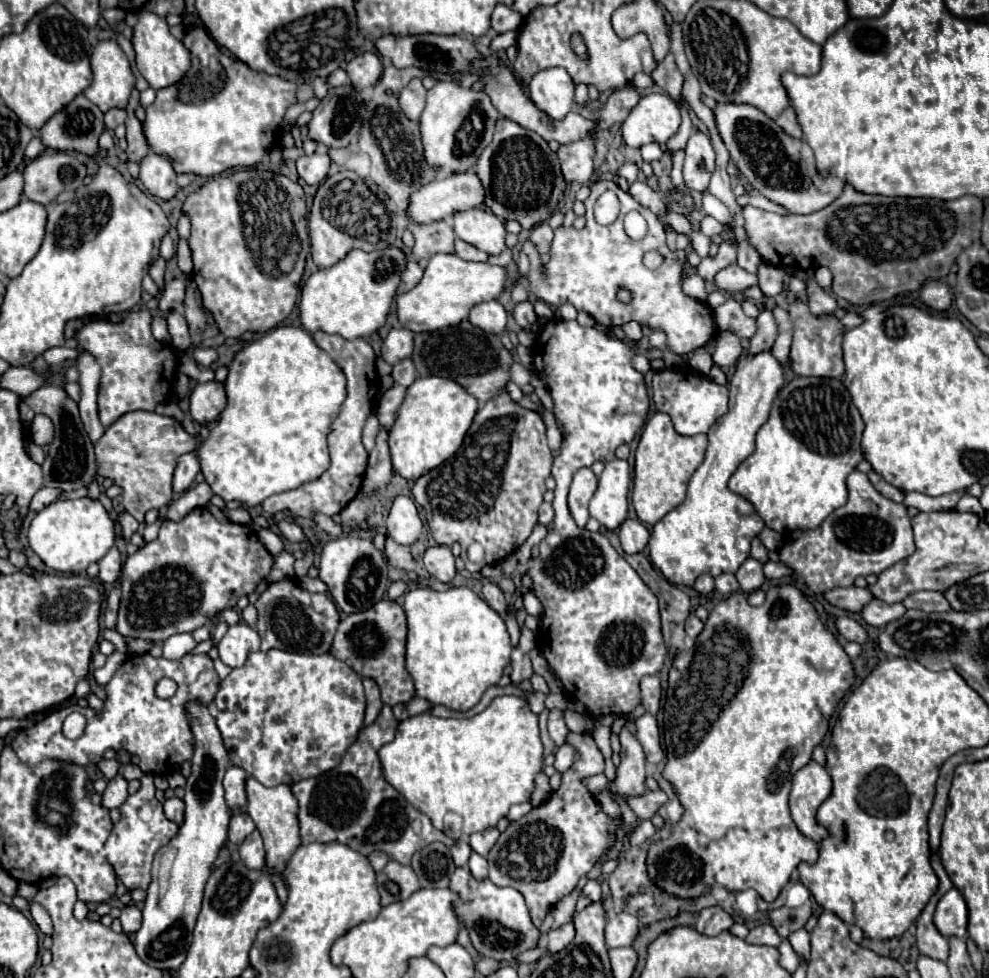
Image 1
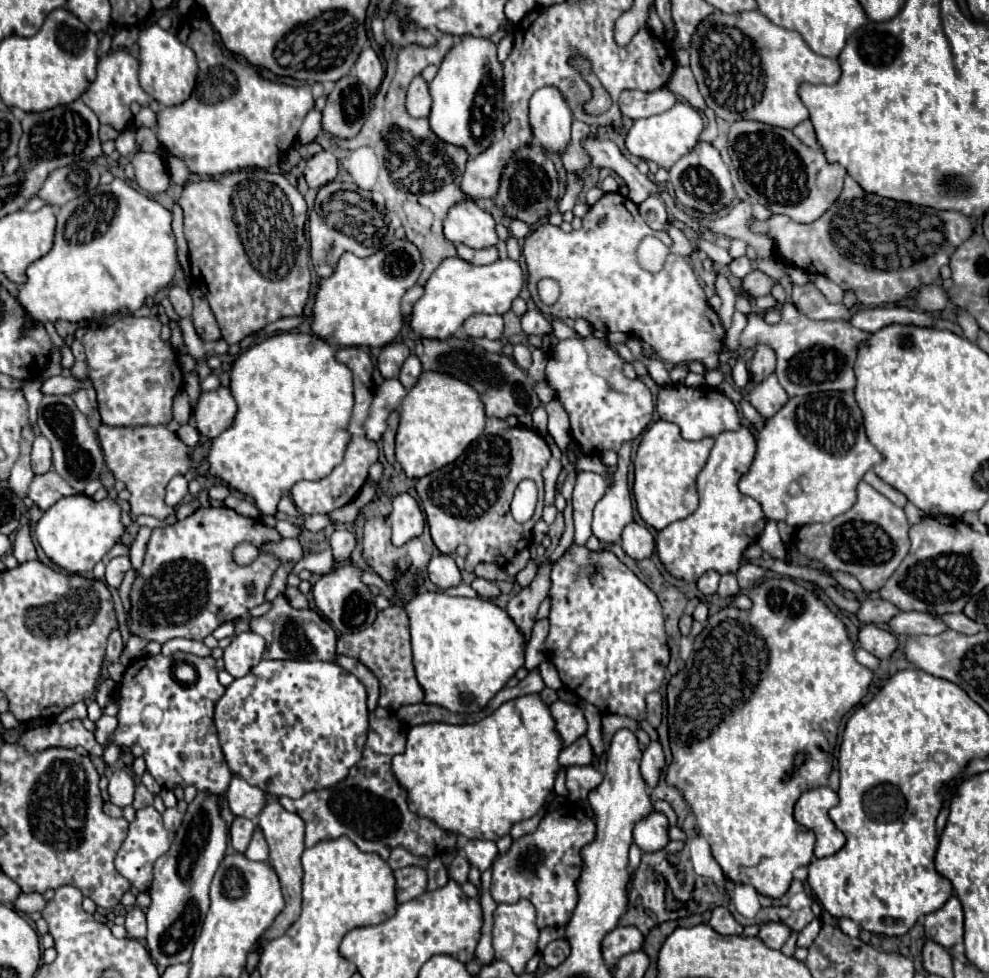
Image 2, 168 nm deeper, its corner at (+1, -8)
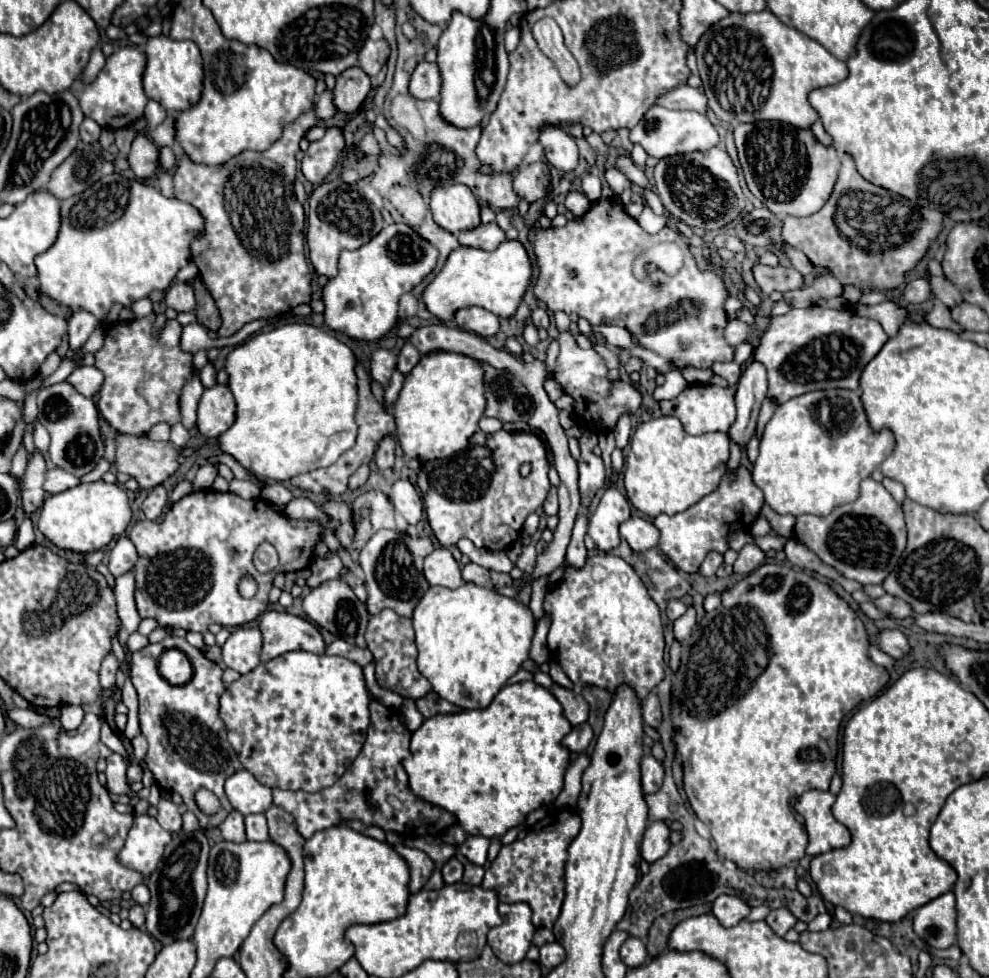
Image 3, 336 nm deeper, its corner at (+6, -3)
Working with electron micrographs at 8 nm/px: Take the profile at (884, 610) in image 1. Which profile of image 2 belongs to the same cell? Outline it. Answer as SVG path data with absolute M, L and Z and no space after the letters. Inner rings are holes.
M920 611L898 613L886 625L896 635L938 635L946 629L946 625L940 623L936 617Z

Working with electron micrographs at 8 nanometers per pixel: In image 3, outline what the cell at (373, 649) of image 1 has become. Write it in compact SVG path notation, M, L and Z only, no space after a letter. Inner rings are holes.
M383 610L369 620L369 628L365 634L367 646L375 656L375 674L379 686L403 696L417 700L431 690L429 680L417 670L417 646L415 646L415 632L409 618L395 614L393 610Z

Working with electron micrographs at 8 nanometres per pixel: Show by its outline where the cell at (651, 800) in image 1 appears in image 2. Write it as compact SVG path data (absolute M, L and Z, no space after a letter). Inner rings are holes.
M652 811L634 827L634 843L642 851L658 851L668 843L668 819L664 813Z

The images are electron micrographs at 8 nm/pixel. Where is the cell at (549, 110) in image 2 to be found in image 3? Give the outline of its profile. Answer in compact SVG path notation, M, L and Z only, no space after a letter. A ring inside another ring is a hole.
M549 126L541 132L539 142L545 148L545 156L551 166L561 172L573 172L579 162L579 150L575 138L569 136L565 130Z

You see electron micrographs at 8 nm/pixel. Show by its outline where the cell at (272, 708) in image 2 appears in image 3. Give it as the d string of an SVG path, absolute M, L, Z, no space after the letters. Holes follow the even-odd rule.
M287 652L227 686L221 696L221 718L243 768L261 784L319 792L333 786L361 752L369 728L369 692L357 662Z

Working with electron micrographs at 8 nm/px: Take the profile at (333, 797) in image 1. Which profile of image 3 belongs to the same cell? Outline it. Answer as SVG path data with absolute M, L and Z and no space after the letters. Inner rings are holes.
M371 702L371 726L367 730L367 740L351 768L333 786L315 794L275 788L273 804L293 814L297 828L305 838L311 838L315 832L331 828L345 818L361 820L367 826L379 826L385 832L393 830L399 834L407 830L409 822L415 822L415 832L427 834L427 828L441 818L441 808L417 798L407 784L407 774L401 760L411 754L409 740L411 732L405 728L401 716L385 708L381 702Z

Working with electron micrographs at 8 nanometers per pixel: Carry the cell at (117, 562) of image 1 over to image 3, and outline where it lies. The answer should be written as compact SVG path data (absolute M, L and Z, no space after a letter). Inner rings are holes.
M121 536L117 544L111 550L111 560L109 560L109 572L113 576L121 576L129 570L133 570L137 562L137 550L135 544L129 540L129 536Z

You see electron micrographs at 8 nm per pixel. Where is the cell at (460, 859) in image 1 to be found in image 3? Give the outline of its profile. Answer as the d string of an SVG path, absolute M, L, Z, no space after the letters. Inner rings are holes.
M453 856L449 862L443 864L441 874L443 874L445 884L455 884L455 882L459 882L463 878L463 864Z

